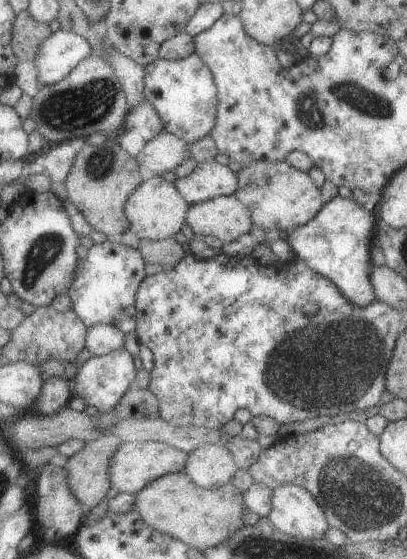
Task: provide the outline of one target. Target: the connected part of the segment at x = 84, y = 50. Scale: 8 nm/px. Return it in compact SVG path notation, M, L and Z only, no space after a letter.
M60 27L57 32L53 33L41 46L37 53L35 62L37 63L38 69L40 70L40 84L43 85L54 85L55 83L61 82L64 78L69 76L70 72L73 72L77 65L86 57L94 54L92 50L92 44L76 33L71 28Z

